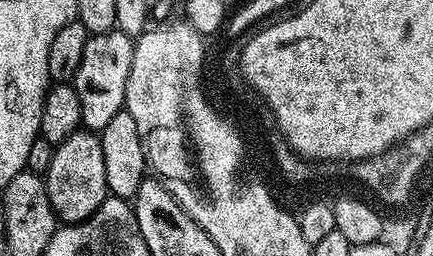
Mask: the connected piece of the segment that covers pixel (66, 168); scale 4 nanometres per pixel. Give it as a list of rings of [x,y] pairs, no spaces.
[[[80,128],[73,136],[59,143],[55,147],[53,164],[49,164],[45,181],[49,204],[53,204],[53,212],[60,223],[78,224],[95,215],[97,208],[109,197],[102,137],[86,128]]]

